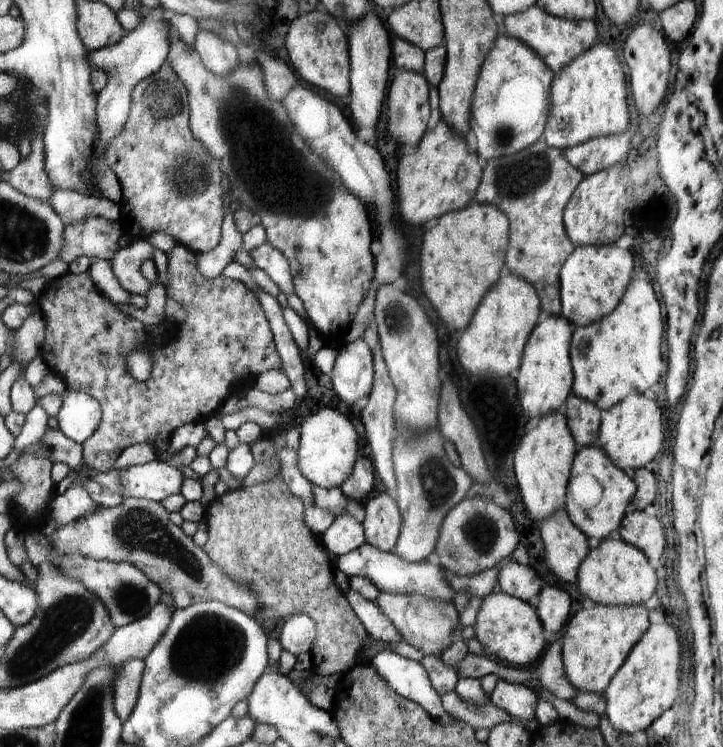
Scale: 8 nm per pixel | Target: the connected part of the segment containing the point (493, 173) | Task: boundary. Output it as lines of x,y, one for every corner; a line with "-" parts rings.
540,139
532,146
506,156
506,158
490,159
483,169
480,184
475,192
476,202
489,203
498,207
508,217
510,228
505,264
508,265
510,272
528,281
534,287
541,308
554,316
560,316
562,312
559,272
564,261
576,247
566,234
563,212
572,193
584,177
580,169
574,168
565,159
563,150
549,147
544,139

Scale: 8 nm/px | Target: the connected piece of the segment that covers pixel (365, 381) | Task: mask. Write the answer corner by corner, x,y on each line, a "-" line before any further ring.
364,338
340,348
333,364
332,384
350,406
372,390
373,354

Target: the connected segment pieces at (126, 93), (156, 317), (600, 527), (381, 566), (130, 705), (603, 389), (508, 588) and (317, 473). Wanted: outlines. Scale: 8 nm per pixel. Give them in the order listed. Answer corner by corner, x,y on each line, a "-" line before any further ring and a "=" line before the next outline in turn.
159,5
154,8
140,10
142,22
132,31
127,31
116,46
107,46
98,50
87,50
85,54
89,66
100,69
108,75
106,86
97,94
95,123
97,135
95,140
95,153
93,154
93,167
91,168
91,184
99,189
102,196
119,203
122,200
122,189
118,177
108,166
105,152
108,145
124,128
131,107
134,87
140,84
147,76
156,74
167,59
169,51
169,13
=
158,283
151,285
146,295
146,308
137,309
132,305
116,305
123,313
139,320
145,327
160,324
166,320
165,305
167,292
163,284
=
590,445
578,450
573,458
571,470
578,476
581,474
593,476
601,484
603,490
600,502
594,508
589,508
588,510
582,510
572,500
571,496
567,496
564,509
568,513
572,524
576,528
579,528
585,534
586,538
598,538
601,541
615,536
616,530
620,526
620,522
622,522
622,518
627,513
626,508
628,508
628,505
632,502
636,494
637,486
635,482
607,457
607,454
600,446
=
366,542
356,550
340,555
337,558
336,569
344,572
349,579
352,577
370,579
380,592
393,595
418,593
428,598
438,599
440,602
451,602
456,594
445,579
441,566
435,566
427,560
408,562
393,551
381,551
379,548
373,547
=
131,660
121,663
113,678
113,707
116,716
123,723
128,720
139,697
143,670
143,660
=
632,279
622,300
611,313
594,324
578,327
573,331
569,348
573,370
572,392
589,400
600,410
608,410
627,396
642,395
642,392
646,392
648,388
654,388
654,384
660,382
660,378
666,372
666,362
664,362
662,350
660,350
662,338
664,338
664,320
662,320
660,304
652,285
643,279
=
511,558
501,564
497,585
504,594
519,598
534,608
537,607
539,592
543,588
540,576
531,566
521,565
=
324,408
310,415
301,426
298,464
309,485
339,488
352,474
358,456
358,434
354,426
336,410

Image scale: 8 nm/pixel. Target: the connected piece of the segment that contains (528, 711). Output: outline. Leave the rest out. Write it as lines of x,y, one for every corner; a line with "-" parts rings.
500,678
494,690
489,694
489,700
495,707
508,712
520,724
526,720
535,719
539,696
531,688
518,683
509,683

